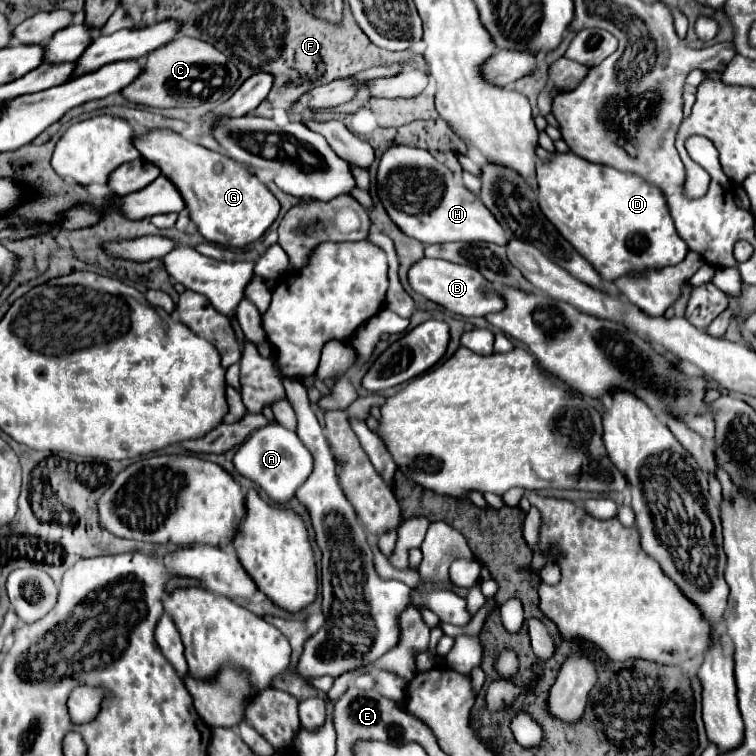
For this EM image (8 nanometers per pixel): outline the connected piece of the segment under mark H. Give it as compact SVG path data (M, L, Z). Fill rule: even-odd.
M411 146L389 148L381 158L377 180L379 198L387 214L407 236L425 244L493 242L507 246L505 230L499 226L495 216L459 182L459 178L451 174L449 168L439 164L427 150ZM429 200L437 200L437 204L425 212Z

